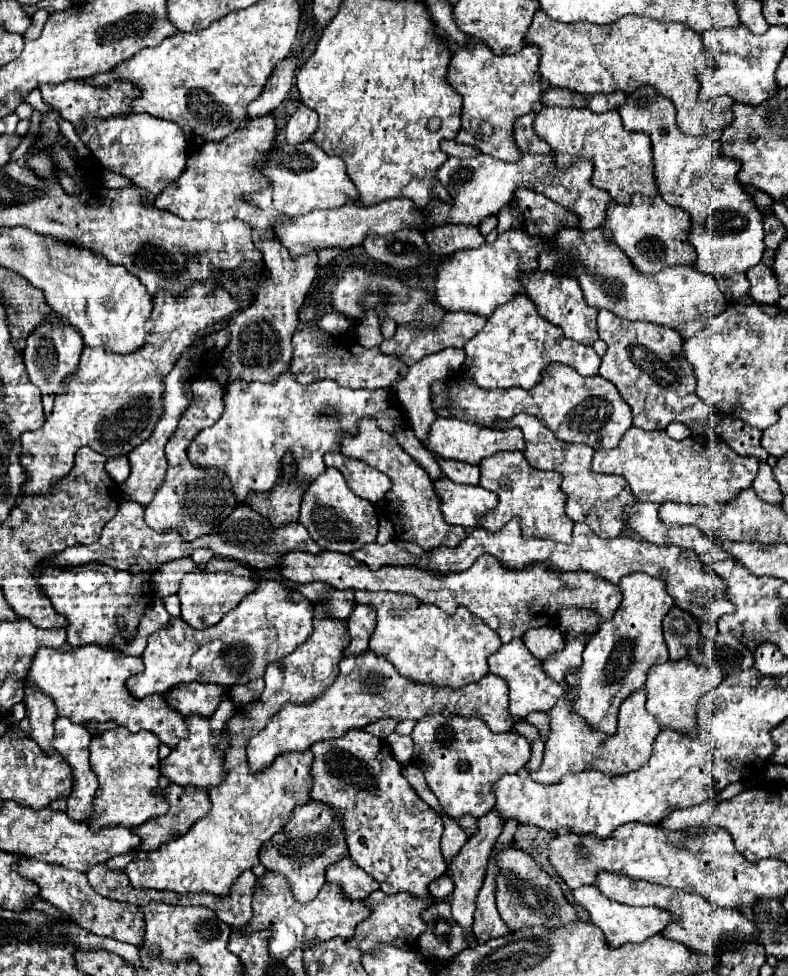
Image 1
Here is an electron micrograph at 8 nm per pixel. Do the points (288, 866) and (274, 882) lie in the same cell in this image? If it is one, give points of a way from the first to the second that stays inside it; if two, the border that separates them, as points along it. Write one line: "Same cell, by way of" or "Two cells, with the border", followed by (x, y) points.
Two cells, with the border (267, 870), (284, 875), (288, 879), (294, 897), (300, 903), (313, 901), (327, 882)

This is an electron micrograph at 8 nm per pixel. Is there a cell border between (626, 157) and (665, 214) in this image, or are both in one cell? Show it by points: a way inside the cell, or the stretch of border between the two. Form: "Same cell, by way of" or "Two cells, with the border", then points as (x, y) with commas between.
Two cells, with the border (613, 202), (629, 205), (631, 203), (631, 196), (637, 192), (648, 197), (655, 197), (660, 194)

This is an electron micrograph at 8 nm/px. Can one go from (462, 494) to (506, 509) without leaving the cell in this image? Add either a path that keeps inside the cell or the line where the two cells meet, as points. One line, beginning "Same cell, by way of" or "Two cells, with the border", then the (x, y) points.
Two cells, with the border (477, 527), (479, 518), (497, 505), (497, 495), (493, 494), (493, 491), (488, 491), (485, 487), (480, 487), (479, 485)

